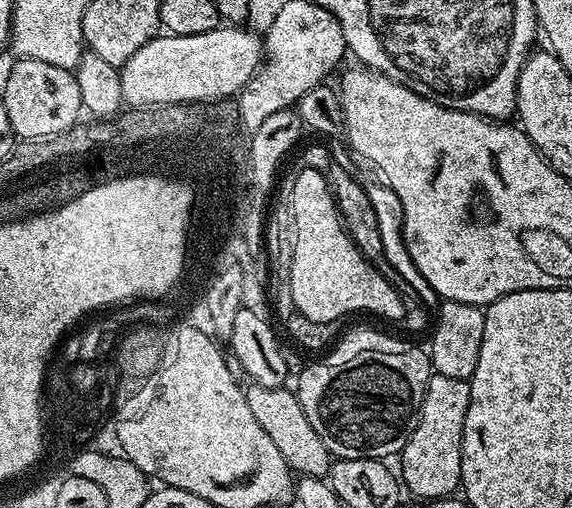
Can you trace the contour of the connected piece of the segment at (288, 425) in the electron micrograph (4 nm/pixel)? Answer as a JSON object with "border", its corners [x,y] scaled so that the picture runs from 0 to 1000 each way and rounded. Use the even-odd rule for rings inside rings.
{"border":[[[442,756],[428,762],[434,803],[441,803],[441,819],[455,833],[455,843],[469,850],[476,874],[490,898],[509,921],[516,935],[549,941],[563,941],[575,935],[580,896],[577,884],[552,858],[552,843],[538,835],[538,819],[531,819],[531,803],[521,791],[519,774],[512,766],[484,760],[483,764],[462,764]]]}

